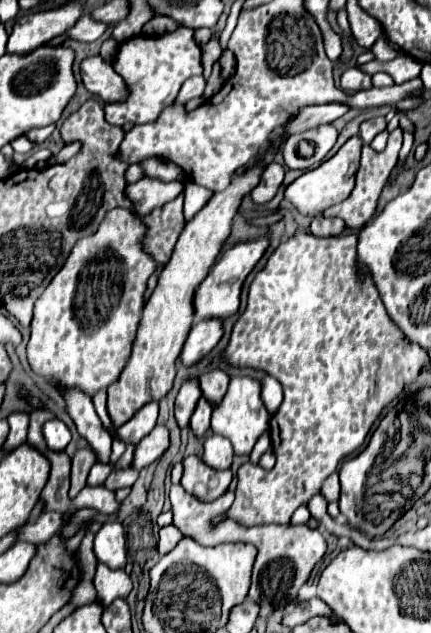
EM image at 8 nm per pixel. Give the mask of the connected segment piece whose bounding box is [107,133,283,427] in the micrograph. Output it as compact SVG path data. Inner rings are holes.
M273 133L269 137L267 147L255 157L255 163L249 165L245 171L235 175L231 179L231 185L223 191L213 193L213 197L207 201L207 205L183 227L177 245L173 249L171 261L163 267L157 287L149 299L149 303L143 309L143 317L139 323L135 347L131 351L131 359L127 361L127 367L121 373L121 379L109 385L109 399L107 399L107 411L111 415L111 421L115 427L121 427L127 423L145 403L163 399L173 385L175 379L175 363L183 349L183 343L187 339L187 333L193 323L195 307L193 297L199 283L209 273L211 265L215 263L223 243L231 235L233 217L239 211L239 205L245 195L251 193L251 189L259 183L263 169L267 163L271 163L273 155L281 149L283 133Z

